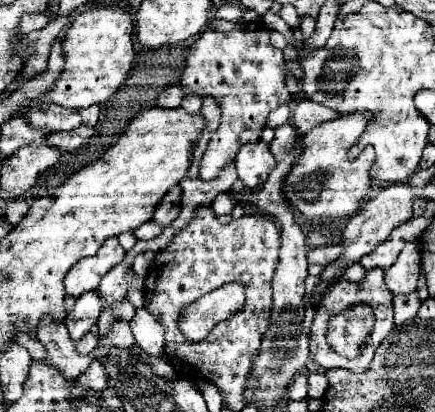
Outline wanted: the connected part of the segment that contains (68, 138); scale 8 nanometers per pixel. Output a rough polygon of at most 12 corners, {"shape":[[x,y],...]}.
{"shape":[[79,126],[53,132],[47,144],[61,152],[75,152],[95,134],[95,128]]}

